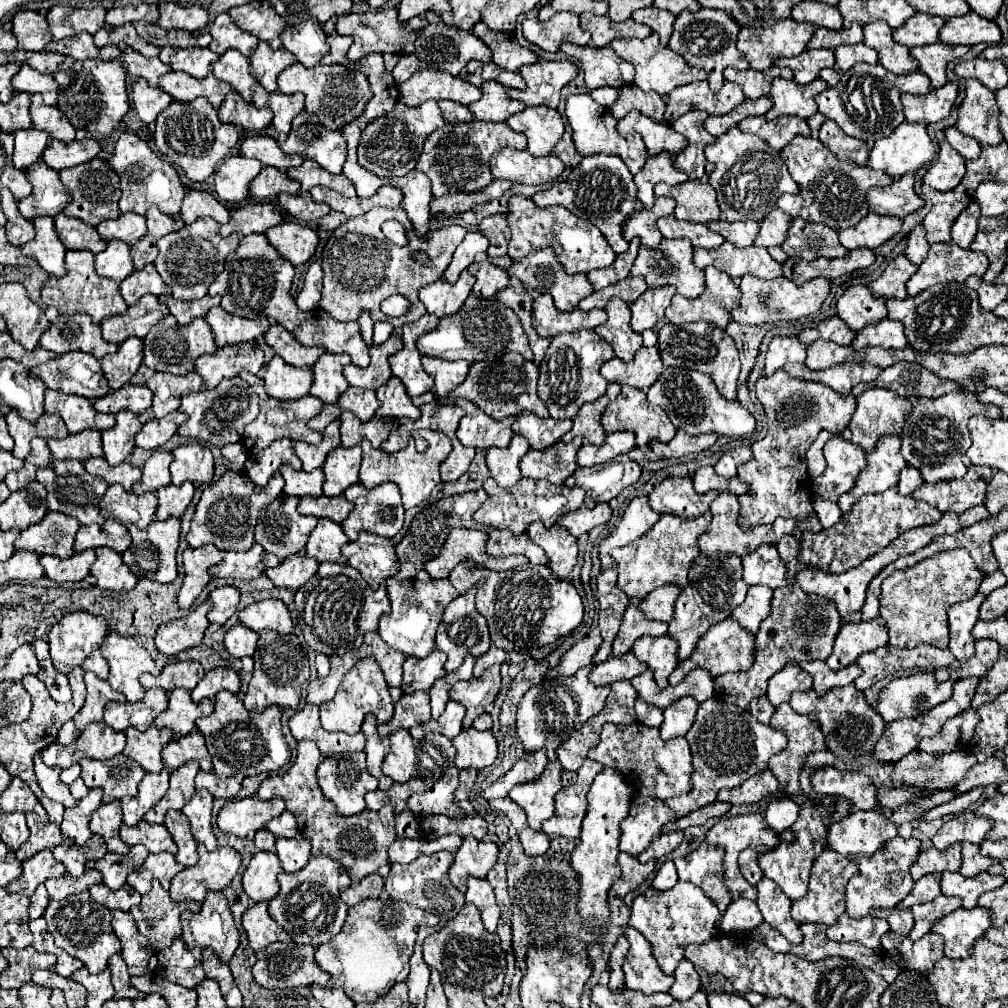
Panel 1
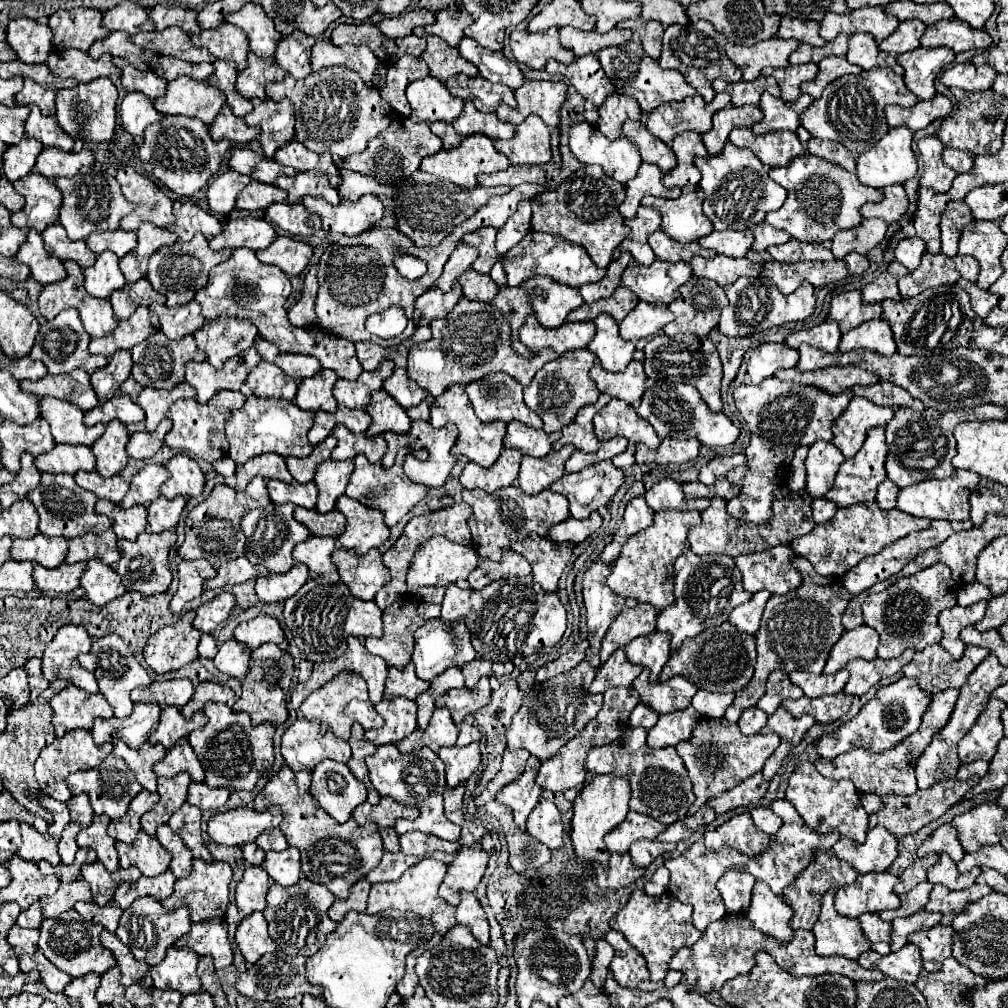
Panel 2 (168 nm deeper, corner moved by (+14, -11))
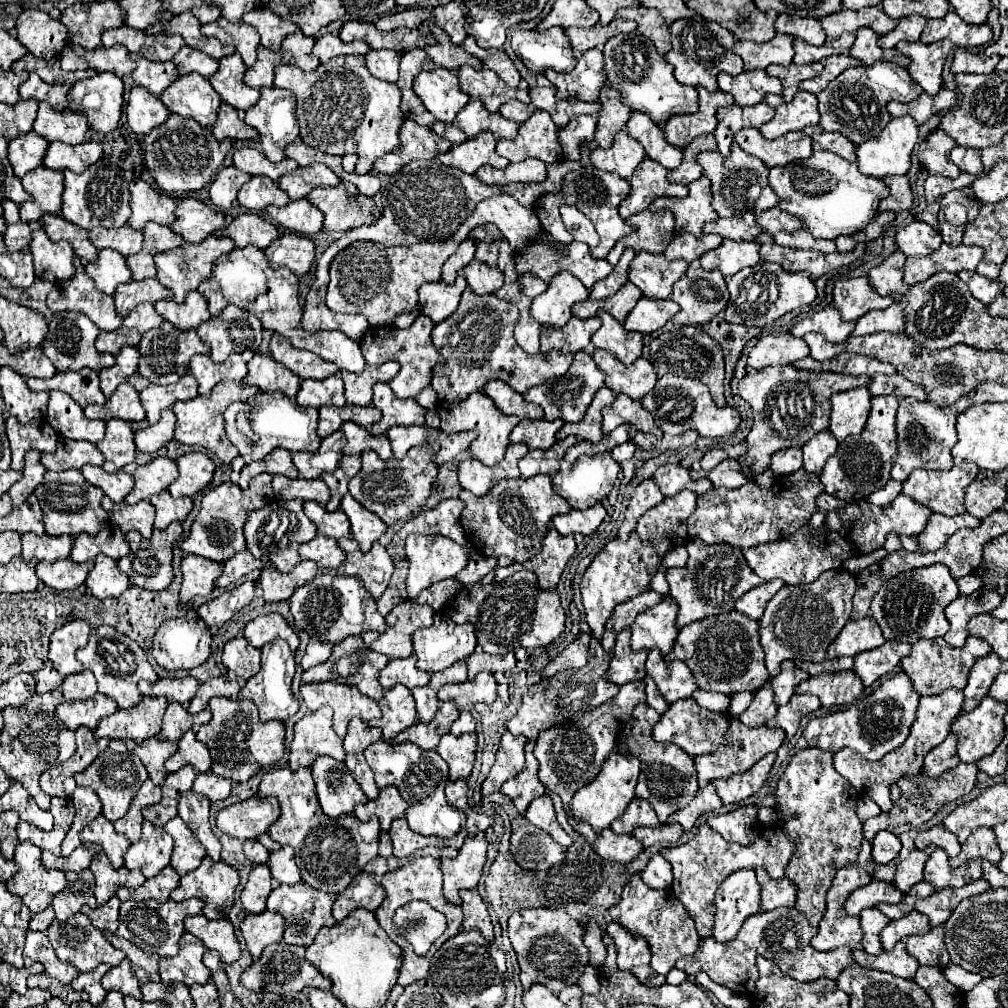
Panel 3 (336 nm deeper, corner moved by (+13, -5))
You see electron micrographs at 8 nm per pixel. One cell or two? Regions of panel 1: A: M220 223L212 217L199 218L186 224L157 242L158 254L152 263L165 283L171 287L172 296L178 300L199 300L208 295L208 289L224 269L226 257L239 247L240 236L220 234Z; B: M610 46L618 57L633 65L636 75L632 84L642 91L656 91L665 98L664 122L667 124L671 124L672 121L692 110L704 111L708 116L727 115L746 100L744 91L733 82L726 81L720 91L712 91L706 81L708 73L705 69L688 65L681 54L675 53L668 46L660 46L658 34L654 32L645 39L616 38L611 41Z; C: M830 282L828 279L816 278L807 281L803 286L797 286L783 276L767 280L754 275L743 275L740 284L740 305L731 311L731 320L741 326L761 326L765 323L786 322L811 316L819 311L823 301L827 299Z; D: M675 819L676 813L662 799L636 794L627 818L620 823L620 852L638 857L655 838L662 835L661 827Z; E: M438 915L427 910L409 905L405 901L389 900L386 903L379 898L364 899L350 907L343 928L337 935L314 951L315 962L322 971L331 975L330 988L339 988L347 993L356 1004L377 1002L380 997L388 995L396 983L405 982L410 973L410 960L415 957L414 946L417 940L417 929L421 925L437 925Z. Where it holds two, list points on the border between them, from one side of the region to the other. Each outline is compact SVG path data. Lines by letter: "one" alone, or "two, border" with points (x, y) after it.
A: one
B: two, border (705, 80), (693, 80), (675, 87), (665, 98)
C: one
D: one
E: one

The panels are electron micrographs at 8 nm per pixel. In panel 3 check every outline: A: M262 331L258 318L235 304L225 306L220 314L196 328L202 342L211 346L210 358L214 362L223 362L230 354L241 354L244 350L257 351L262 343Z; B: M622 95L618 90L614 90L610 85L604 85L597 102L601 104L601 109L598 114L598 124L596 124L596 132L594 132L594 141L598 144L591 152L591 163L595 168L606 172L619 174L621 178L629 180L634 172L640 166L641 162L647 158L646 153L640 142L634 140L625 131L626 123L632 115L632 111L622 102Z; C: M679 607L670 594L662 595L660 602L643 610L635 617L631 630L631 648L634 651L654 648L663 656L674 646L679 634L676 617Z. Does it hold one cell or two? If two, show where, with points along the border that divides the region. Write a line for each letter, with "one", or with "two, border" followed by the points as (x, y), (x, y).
A: one
B: two, border (623, 130), (613, 138), (608, 148), (598, 147)
C: one

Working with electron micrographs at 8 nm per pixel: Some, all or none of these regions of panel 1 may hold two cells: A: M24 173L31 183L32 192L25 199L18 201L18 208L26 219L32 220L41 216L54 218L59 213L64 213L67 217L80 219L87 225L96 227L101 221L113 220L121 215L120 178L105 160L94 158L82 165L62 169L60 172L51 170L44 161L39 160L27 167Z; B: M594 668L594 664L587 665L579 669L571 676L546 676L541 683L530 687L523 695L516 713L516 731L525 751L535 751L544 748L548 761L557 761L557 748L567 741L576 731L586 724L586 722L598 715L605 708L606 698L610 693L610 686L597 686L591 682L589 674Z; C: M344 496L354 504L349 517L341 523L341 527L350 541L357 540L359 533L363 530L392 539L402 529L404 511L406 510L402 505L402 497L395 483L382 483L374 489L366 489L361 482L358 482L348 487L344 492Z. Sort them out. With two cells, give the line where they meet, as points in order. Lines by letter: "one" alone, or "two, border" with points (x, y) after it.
A: two, border (59, 172), (58, 175), (62, 184), (71, 193), (71, 199), (62, 212)
B: one
C: one

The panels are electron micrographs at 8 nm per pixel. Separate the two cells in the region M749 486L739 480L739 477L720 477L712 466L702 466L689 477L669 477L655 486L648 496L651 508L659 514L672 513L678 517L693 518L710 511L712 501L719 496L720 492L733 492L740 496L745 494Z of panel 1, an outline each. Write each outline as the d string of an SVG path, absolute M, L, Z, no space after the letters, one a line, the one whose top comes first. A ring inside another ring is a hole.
M702 466L692 476L694 489L699 494L704 494L712 490L719 492L733 492L735 495L740 496L745 494L749 486L739 480L739 477L720 477L714 471L712 466Z
M669 477L656 485L648 498L651 508L659 514L672 513L678 517L693 518L710 511L712 501L719 494L717 490L699 494L691 478Z

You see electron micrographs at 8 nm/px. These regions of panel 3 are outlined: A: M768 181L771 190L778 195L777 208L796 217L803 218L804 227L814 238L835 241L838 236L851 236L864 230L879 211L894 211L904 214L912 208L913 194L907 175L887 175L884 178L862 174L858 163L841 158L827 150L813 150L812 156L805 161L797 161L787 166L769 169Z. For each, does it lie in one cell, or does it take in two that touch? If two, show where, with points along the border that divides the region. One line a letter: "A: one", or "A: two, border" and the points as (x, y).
A: two, border (881, 178), (888, 188), (888, 193), (879, 203), (879, 210)

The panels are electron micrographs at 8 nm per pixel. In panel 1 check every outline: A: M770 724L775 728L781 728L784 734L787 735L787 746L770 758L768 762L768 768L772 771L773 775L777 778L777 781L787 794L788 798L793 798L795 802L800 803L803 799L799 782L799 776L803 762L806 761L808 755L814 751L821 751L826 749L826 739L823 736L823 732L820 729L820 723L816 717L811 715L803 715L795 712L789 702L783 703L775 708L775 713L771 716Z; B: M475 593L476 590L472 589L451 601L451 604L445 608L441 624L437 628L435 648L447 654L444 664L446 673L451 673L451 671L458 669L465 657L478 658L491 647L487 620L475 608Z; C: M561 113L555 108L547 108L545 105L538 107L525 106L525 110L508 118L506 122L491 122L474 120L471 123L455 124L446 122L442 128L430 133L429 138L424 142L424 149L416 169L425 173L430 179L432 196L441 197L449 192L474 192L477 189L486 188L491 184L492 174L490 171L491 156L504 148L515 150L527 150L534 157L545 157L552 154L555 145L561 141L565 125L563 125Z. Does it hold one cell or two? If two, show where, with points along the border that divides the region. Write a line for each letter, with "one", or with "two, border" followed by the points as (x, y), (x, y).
A: one
B: one
C: two, border (506, 122), (511, 129), (521, 132), (526, 137), (526, 149)

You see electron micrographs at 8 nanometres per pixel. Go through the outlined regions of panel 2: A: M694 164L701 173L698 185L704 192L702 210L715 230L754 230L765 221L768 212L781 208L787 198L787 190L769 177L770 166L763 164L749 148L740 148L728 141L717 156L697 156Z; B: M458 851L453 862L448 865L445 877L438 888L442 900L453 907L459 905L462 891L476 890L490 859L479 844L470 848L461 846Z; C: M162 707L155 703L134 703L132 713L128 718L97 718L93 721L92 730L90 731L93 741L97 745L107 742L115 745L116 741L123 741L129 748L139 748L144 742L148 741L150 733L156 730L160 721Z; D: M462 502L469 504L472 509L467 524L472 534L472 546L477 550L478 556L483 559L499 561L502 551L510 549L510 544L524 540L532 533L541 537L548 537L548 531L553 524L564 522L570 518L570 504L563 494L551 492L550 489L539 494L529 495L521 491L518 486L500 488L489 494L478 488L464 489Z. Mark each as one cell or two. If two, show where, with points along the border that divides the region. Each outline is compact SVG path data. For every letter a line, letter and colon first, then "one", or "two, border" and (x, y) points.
A: one
B: one
C: one
D: one

